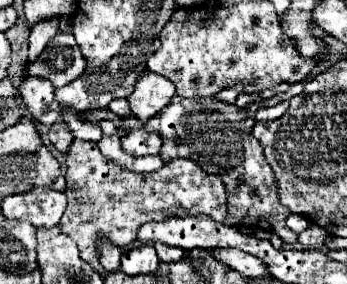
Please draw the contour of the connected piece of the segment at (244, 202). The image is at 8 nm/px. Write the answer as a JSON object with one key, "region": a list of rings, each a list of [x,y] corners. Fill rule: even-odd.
{"region":[[[174,96],[170,106],[166,106],[166,110],[160,110],[154,118],[150,118],[146,124],[140,122],[134,116],[128,118],[118,118],[114,116],[108,108],[102,110],[92,110],[86,112],[84,116],[90,122],[100,122],[100,120],[112,120],[118,128],[126,128],[126,130],[154,130],[162,136],[164,144],[160,150],[160,156],[164,162],[170,162],[174,158],[190,158],[194,162],[198,162],[198,166],[204,172],[210,174],[218,174],[226,186],[226,206],[228,206],[228,216],[226,222],[228,226],[240,228],[254,228],[260,226],[264,230],[272,230],[274,234],[278,234],[286,244],[296,244],[298,242],[298,234],[292,232],[286,226],[286,218],[290,214],[290,210],[286,210],[280,202],[278,202],[278,184],[274,180],[274,172],[270,170],[270,164],[266,162],[264,154],[262,154],[262,146],[260,142],[250,134],[252,126],[254,126],[254,108],[238,108],[234,104],[226,104],[222,100],[216,98],[194,98],[194,100],[186,100],[186,98],[178,98]]]}

